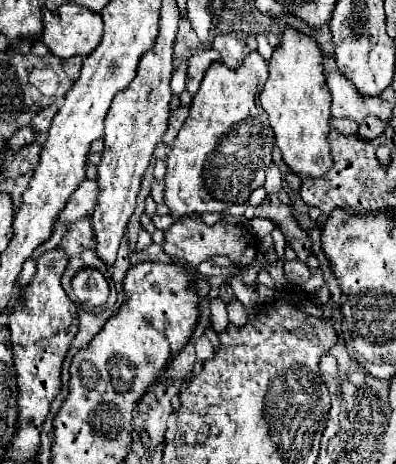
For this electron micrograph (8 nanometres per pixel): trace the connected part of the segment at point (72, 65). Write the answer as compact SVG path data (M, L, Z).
M73 55L73 57L69 57L69 59L63 61L63 69L65 69L65 73L67 73L67 77L71 81L77 79L79 69L81 69L81 63L83 63L83 57L79 57L79 55Z

